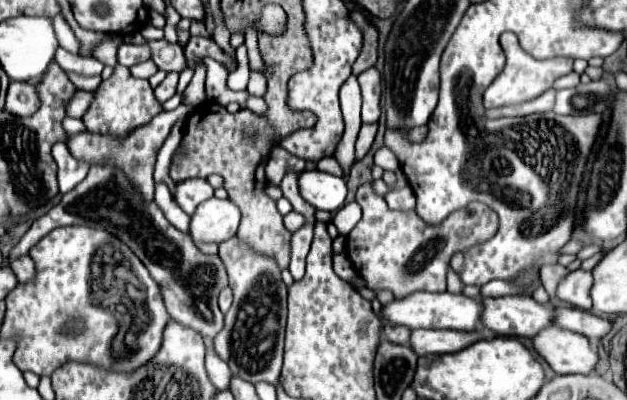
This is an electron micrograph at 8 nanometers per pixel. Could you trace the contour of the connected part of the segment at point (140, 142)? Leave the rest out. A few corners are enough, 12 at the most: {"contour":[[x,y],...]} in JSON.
{"contour":[[181,103],[150,123],[116,135],[68,135],[70,153],[120,167],[136,191],[154,199],[158,149],[178,119]]}

